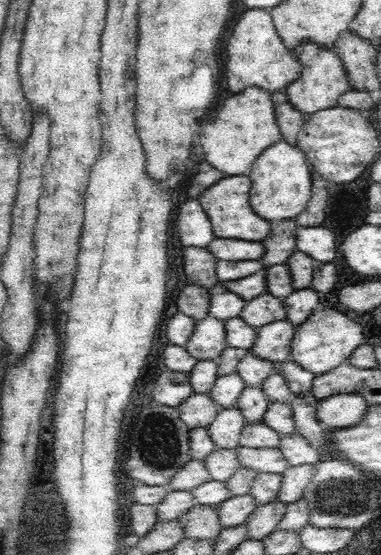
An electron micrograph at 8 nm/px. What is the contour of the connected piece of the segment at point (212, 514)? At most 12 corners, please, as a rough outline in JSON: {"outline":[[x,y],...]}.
{"outline":[[194,504],[182,517],[188,539],[214,539],[216,506]]}

